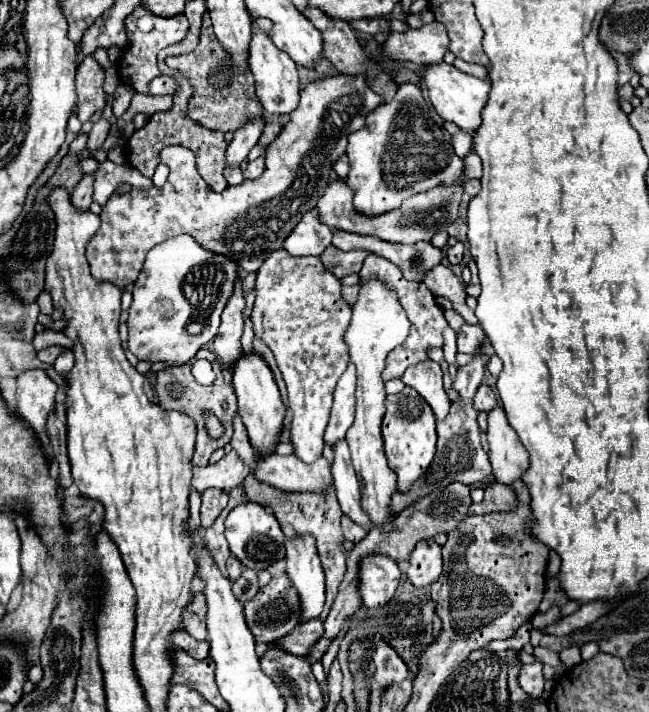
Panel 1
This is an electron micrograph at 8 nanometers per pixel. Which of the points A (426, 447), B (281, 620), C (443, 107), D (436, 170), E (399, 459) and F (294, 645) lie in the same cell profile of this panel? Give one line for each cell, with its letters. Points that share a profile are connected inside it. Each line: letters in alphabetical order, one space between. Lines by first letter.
A E
B
C
D
F

